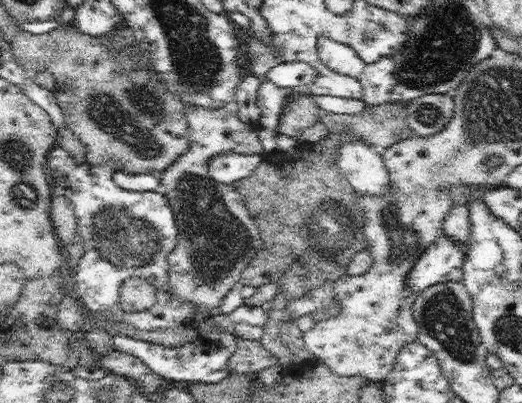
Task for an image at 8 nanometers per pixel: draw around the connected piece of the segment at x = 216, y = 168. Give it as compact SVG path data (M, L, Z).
M243 154L217 155L209 163L209 176L219 184L235 184L256 173L259 163L263 161L261 154L247 156Z

